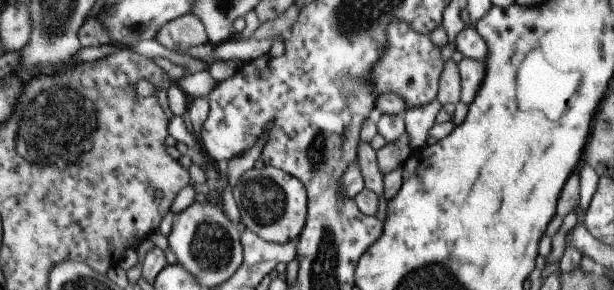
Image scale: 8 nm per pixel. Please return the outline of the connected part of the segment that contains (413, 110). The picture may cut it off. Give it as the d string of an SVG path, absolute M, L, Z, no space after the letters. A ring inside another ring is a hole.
M437 99L428 104L408 107L402 112L405 132L408 133L408 146L410 148L424 147L428 130L434 124L434 116L440 110L441 104Z

